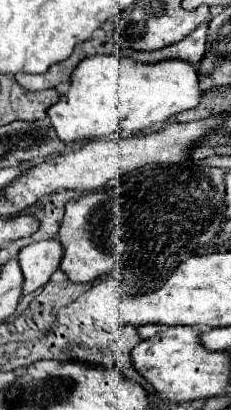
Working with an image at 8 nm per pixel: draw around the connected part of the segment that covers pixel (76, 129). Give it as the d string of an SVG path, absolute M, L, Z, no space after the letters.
M91 56L91 60L83 60L79 68L75 68L75 80L71 80L71 88L65 96L59 98L57 104L49 108L49 118L55 124L55 132L63 144L71 144L77 140L93 140L109 134L137 134L143 130L159 130L163 122L169 122L179 112L191 110L199 104L203 92L199 88L197 70L185 60L163 60L157 64L141 64L131 58L117 56Z

